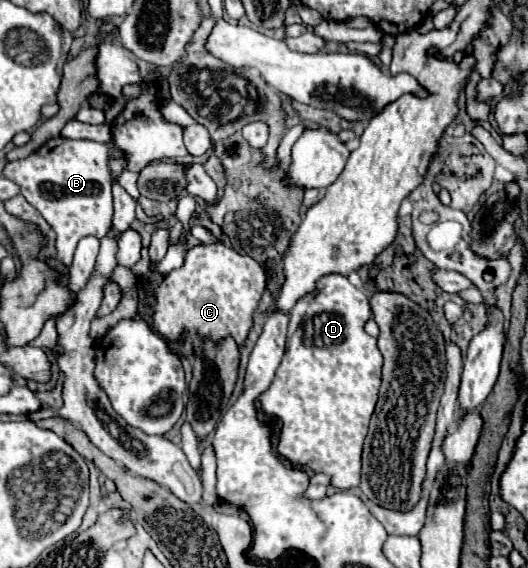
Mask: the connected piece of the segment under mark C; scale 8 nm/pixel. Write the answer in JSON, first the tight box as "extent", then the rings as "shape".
{"extent":[154,244,266,344],"shape":[[[224,244],[196,246],[188,252],[188,260],[184,260],[182,268],[172,270],[172,274],[166,274],[164,280],[160,282],[156,290],[158,304],[154,306],[154,328],[160,336],[168,340],[178,340],[182,338],[182,332],[188,330],[194,340],[200,338],[220,340],[224,336],[232,336],[240,344],[248,336],[248,330],[252,326],[252,312],[256,310],[264,288],[266,288],[264,270],[250,256],[240,256],[238,252]]]}

